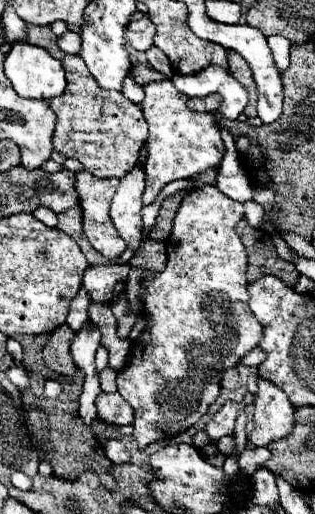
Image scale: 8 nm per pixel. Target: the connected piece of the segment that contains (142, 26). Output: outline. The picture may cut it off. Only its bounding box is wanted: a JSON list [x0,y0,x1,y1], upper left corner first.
[126,17,156,51]

